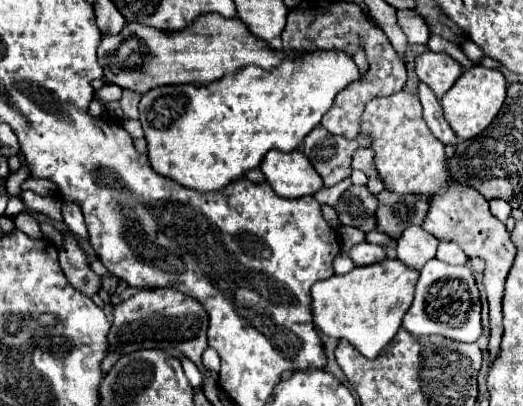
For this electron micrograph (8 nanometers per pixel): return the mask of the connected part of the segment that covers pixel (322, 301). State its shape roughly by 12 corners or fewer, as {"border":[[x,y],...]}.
{"border":[[400,259],[312,287],[314,325],[366,359],[394,339],[420,271]]}

